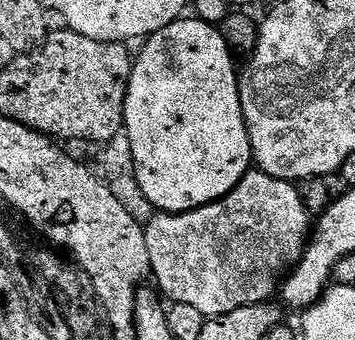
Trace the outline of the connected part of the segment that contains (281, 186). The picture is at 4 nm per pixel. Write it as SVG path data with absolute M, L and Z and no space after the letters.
M257 169L247 171L236 189L215 203L179 215L151 216L145 228L150 270L153 282L158 282L157 290L170 303L192 305L207 317L273 300L284 276L302 260L312 231L312 216L304 209L297 186L289 179L277 179Z

